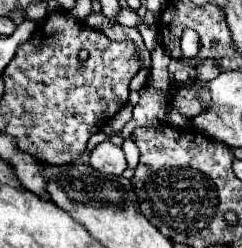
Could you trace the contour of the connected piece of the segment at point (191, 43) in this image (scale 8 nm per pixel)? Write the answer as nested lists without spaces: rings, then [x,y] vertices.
[[[184,32],[182,36],[182,52],[186,58],[194,58],[198,54],[200,42],[198,42],[198,34],[196,32]]]

